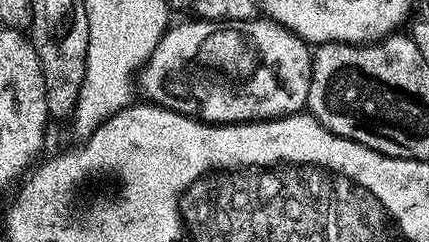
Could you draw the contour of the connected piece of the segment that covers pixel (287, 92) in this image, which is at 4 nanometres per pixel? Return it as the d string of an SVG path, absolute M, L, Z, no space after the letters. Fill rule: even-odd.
M265 16L250 22L192 21L170 25L155 52L151 52L145 65L140 67L139 90L149 97L146 99L152 105L210 124L267 122L271 118L300 114L306 109L313 71L310 43Z

